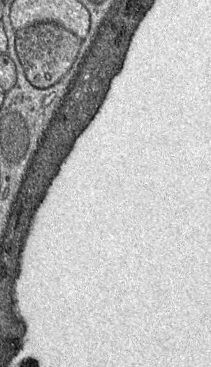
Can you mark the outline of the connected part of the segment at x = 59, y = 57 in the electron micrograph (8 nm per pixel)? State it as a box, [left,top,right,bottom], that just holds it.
[16,22,81,88]

